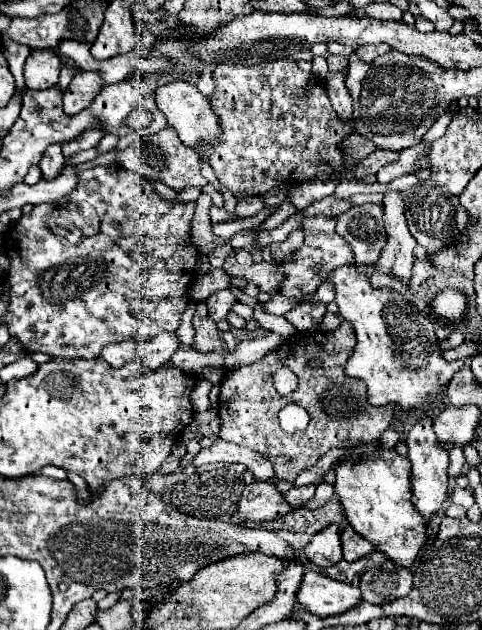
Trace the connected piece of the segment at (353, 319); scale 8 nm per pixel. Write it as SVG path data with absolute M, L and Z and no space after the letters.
M355 264L341 266L327 278L337 290L335 302L339 316L349 320L357 334L357 346L345 366L345 374L367 384L367 402L371 406L393 404L401 414L433 414L437 398L445 394L445 386L465 362L445 362L433 324L423 318L403 294L395 290L373 290L369 278L357 274L355 268Z

